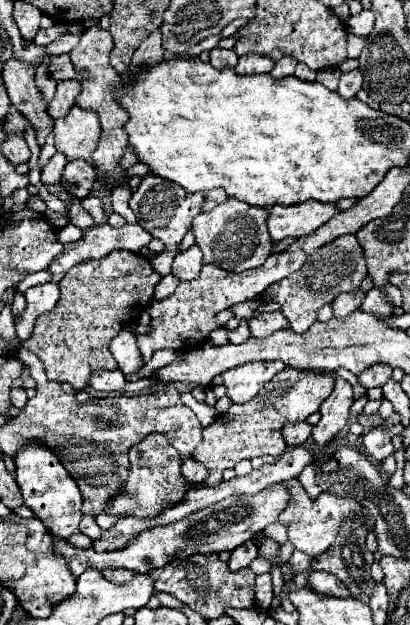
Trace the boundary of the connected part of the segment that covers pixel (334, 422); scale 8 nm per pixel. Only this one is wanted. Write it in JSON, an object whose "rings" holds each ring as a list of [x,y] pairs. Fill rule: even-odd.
{"rings":[[[336,376],[336,386],[332,396],[320,406],[320,422],[312,426],[312,448],[322,452],[334,440],[334,436],[348,422],[348,408],[352,404],[352,386]]]}

